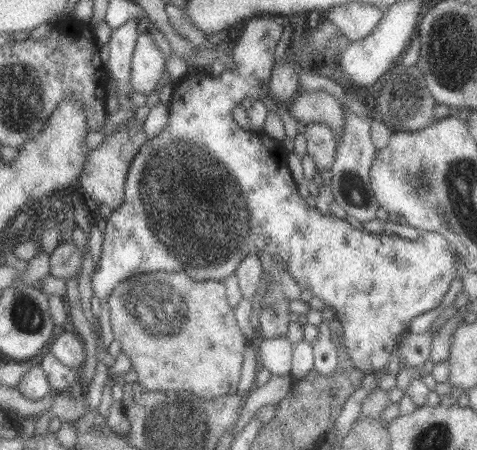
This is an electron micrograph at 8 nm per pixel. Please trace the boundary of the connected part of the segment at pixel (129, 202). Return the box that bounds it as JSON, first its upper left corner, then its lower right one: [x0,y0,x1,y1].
[91,16,457,375]

